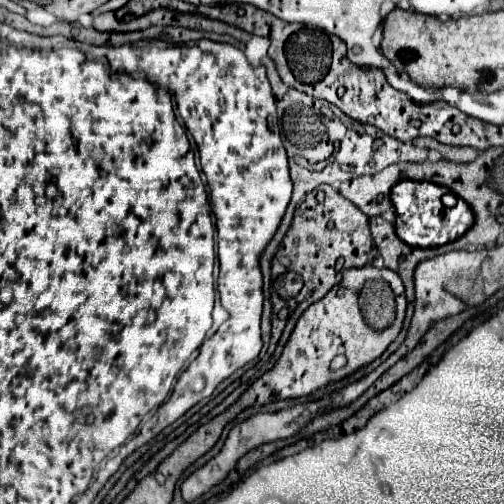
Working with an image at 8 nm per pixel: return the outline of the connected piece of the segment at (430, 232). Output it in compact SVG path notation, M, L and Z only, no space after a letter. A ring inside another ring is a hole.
M402 180L394 184L390 190L390 200L396 210L396 222L394 222L394 232L396 236L406 242L408 246L414 248L434 248L448 244L462 236L472 224L474 224L474 214L466 202L458 200L454 208L446 208L440 198L446 192L446 188L434 184L434 182L414 182L414 180Z

